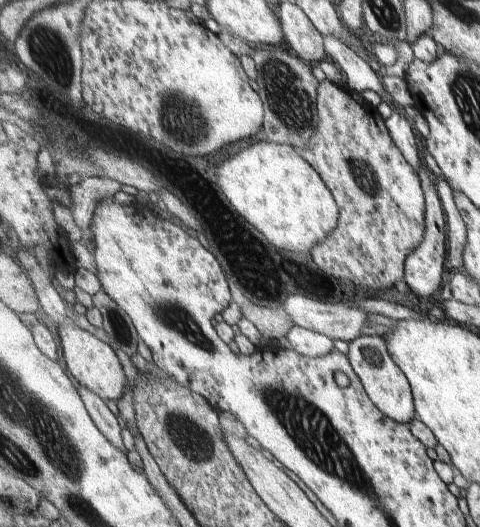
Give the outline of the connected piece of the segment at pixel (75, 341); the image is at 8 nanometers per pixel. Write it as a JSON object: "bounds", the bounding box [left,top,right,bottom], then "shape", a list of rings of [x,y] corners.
{"bounds":[58,321,127,402],"shape":[[[65,321],[59,324],[58,333],[60,334],[63,356],[66,361],[67,370],[76,378],[80,385],[91,389],[101,399],[113,400],[118,402],[127,390],[127,373],[123,369],[123,363],[119,361],[117,353],[100,335],[95,336],[85,329],[72,325]]]}

